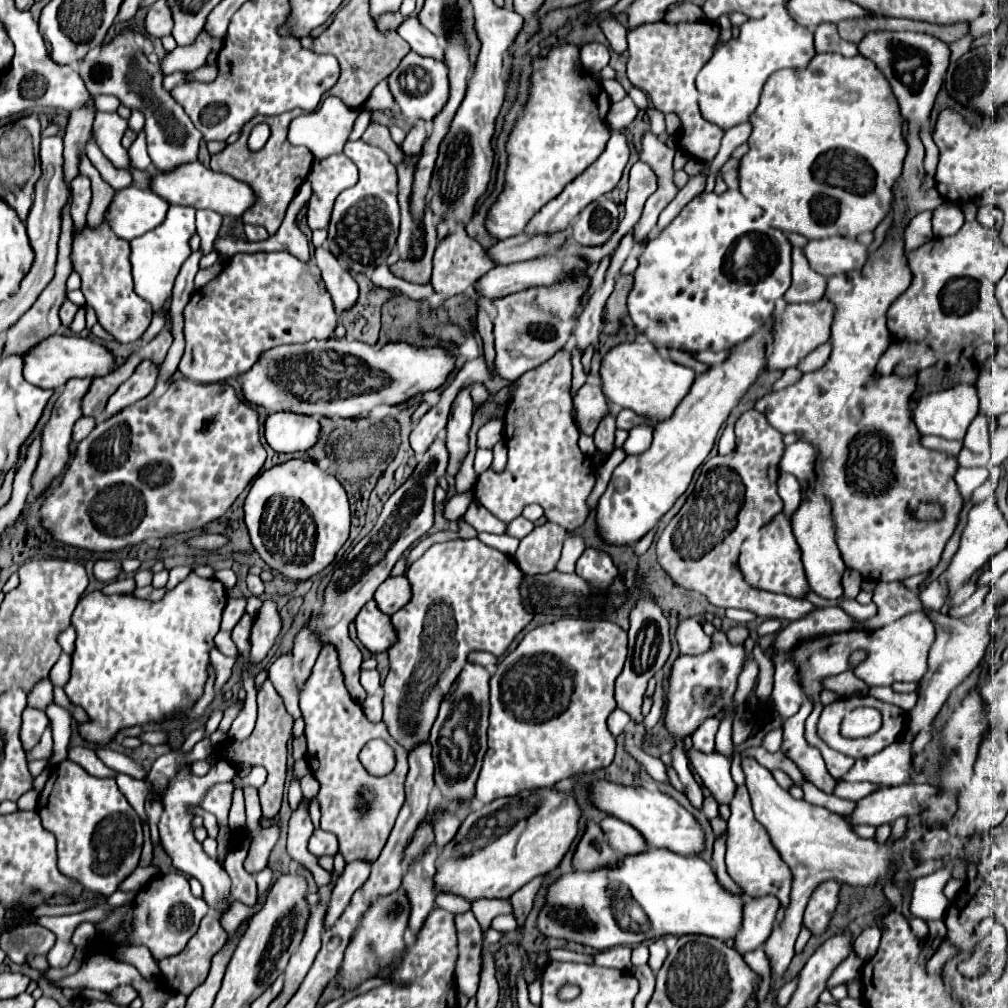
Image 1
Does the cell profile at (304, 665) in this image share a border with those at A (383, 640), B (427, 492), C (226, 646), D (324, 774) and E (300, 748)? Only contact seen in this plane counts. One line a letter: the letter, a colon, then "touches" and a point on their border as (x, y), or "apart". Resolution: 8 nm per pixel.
A: apart
B: touches (314, 631)
C: apart
D: touches (312, 667)
E: apart

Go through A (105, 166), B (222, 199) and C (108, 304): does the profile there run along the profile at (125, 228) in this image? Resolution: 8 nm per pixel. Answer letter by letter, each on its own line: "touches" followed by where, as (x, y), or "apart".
A: touches (124, 187)
B: touches (159, 196)
C: touches (113, 232)

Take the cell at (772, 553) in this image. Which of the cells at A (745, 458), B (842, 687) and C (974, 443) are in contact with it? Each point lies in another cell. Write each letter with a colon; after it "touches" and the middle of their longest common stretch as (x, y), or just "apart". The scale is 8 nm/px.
A: touches (742, 571)
B: apart
C: apart

